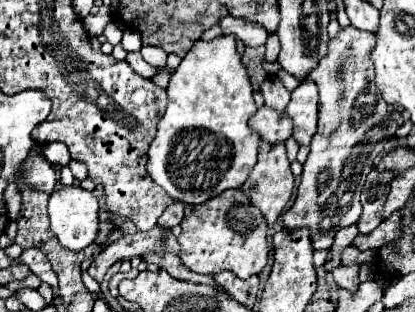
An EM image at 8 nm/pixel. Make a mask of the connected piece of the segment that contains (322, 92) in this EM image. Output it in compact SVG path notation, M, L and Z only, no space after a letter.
M353 26L341 28L339 34L329 40L329 54L309 72L309 78L319 88L319 124L309 146L311 152L303 164L295 204L283 214L283 224L287 230L307 226L315 250L331 248L335 232L359 220L361 186L365 184L365 176L373 170L377 156L369 154L369 144L387 140L395 136L397 130L387 102L375 86L373 64L369 62L373 46L373 34Z

